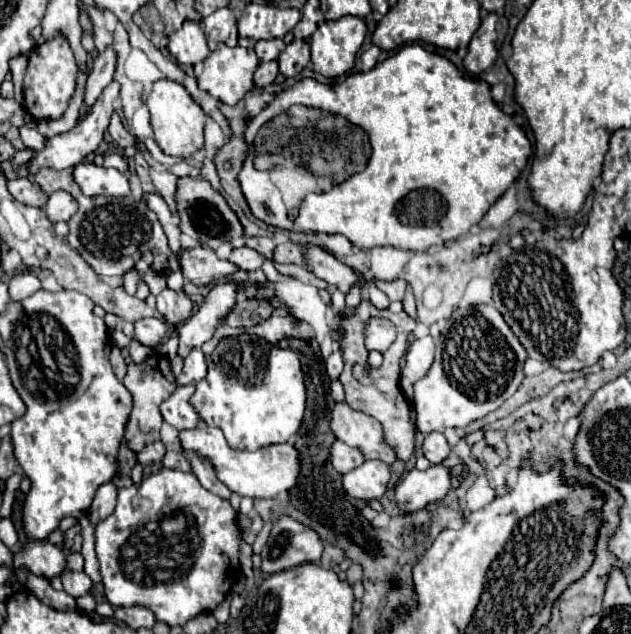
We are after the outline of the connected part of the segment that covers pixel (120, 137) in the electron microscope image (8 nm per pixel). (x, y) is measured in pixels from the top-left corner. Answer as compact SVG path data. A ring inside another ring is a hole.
M114 112L114 114L112 114L112 118L110 118L108 132L110 132L110 136L114 138L114 142L116 142L116 144L118 144L118 146L122 149L135 145L140 153L143 153L146 150L143 142L135 142L134 136L132 136L132 134L124 128L124 124L122 124L122 120L120 120L120 116L118 116L116 112Z

